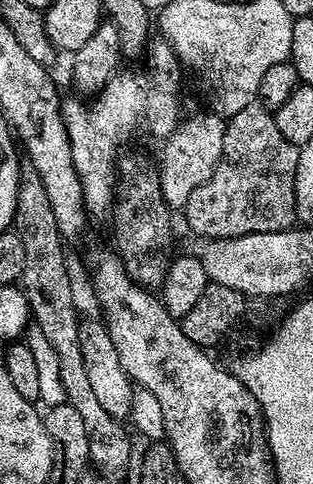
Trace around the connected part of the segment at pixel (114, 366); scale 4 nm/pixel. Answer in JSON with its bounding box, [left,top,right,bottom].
[65,250,134,420]

